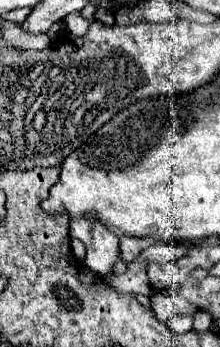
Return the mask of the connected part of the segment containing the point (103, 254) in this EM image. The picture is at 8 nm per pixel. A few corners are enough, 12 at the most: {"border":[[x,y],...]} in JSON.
{"border":[[94,216],[70,222],[86,246],[84,264],[98,276],[118,262],[118,238]]}

